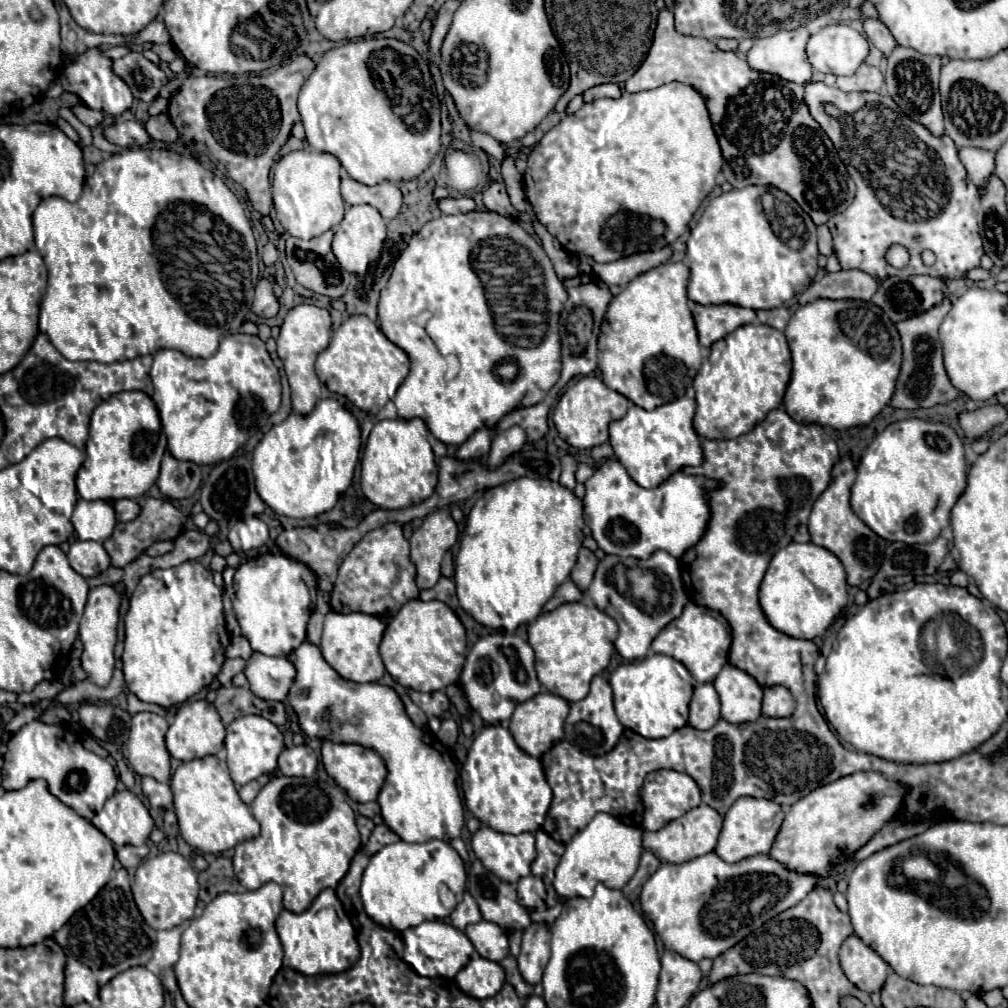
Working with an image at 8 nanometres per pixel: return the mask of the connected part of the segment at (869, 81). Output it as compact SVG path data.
M861 64L861 68L851 76L839 76L837 88L843 92L879 92L883 86L883 74L879 68Z

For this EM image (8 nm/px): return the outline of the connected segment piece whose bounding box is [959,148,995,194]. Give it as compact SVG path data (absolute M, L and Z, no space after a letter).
M963 148L959 150L961 162L965 164L971 180L977 184L979 192L985 192L985 180L993 174L995 162L993 162L993 152L985 152L981 148Z

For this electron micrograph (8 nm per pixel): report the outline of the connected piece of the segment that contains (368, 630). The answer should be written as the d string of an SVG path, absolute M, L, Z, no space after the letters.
M329 612L325 616L323 638L321 638L321 654L327 664L345 680L351 682L377 682L385 674L385 666L379 656L379 644L383 638L387 624L379 616L369 616L361 612L339 614Z

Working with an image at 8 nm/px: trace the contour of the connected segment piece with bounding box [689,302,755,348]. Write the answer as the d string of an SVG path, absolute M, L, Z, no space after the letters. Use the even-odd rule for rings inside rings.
M691 302L691 312L695 318L699 342L703 348L709 348L713 342L725 338L735 328L755 322L755 312L749 308L719 304L719 306L701 306Z

